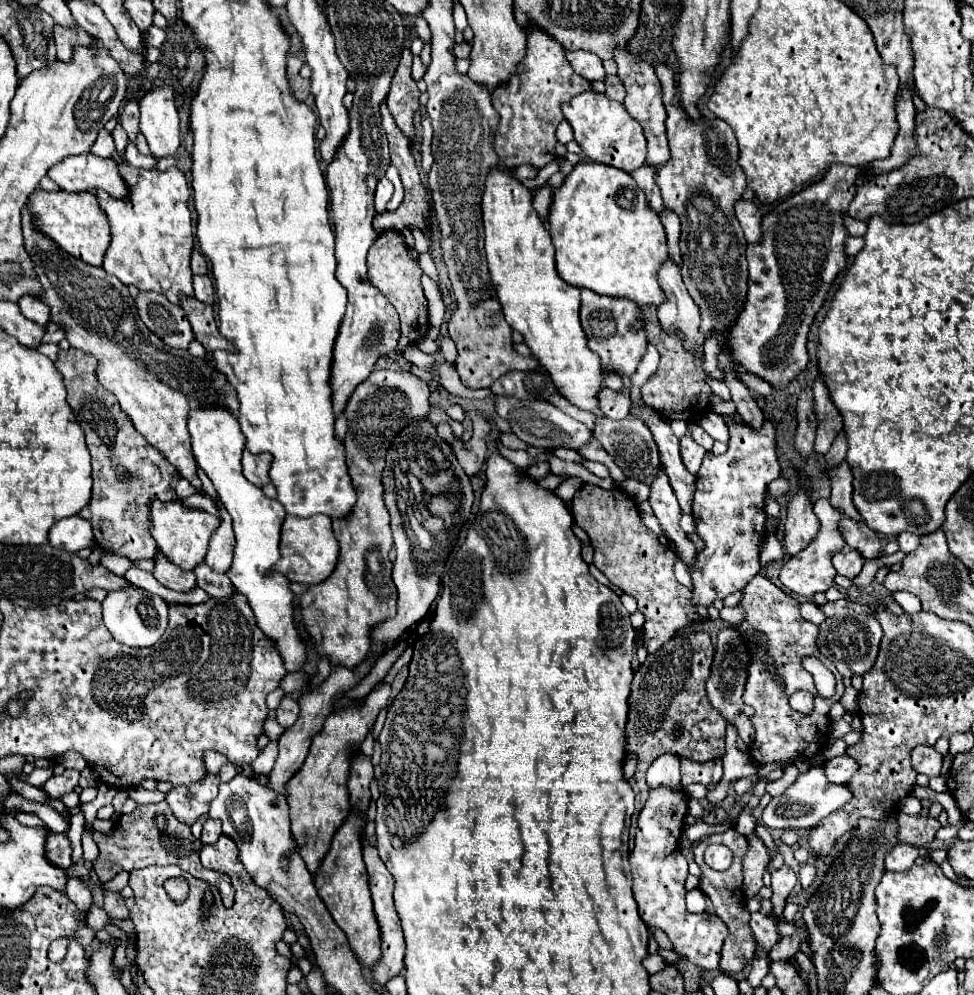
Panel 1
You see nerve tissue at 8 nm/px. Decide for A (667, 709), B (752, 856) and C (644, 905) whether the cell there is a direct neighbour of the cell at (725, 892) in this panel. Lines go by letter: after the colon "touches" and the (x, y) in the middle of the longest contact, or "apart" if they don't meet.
A: apart
B: touches (742, 868)
C: touches (724, 938)

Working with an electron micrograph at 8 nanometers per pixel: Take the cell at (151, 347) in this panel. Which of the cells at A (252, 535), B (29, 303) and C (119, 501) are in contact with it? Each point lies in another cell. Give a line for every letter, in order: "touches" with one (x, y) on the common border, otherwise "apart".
A: touches (188, 430)
B: touches (45, 306)
C: touches (122, 408)

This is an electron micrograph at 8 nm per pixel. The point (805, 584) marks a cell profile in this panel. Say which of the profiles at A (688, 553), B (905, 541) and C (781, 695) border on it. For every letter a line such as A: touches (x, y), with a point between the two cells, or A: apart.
A: apart
B: apart
C: touches (793, 594)

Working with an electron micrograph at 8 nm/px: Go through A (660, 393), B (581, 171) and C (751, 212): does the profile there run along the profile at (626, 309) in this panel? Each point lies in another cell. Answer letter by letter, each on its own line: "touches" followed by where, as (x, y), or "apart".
A: touches (641, 325)
B: touches (610, 296)
C: apart

